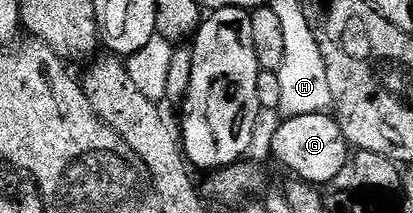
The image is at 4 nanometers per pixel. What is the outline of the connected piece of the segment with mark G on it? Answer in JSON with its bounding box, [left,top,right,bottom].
[271,112,349,187]

